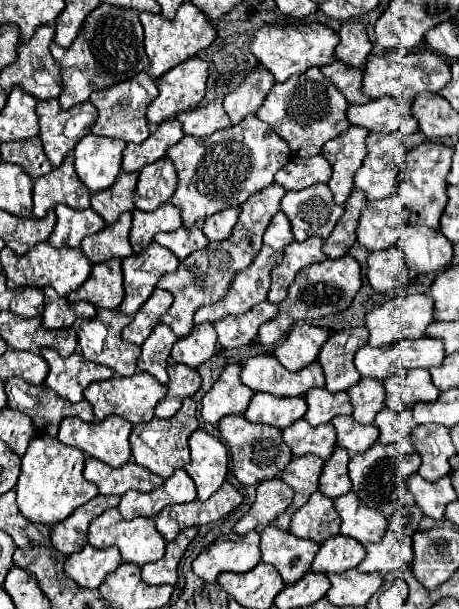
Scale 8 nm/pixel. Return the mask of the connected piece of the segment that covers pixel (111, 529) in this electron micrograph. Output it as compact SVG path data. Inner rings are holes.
M117 508L105 510L101 516L97 516L91 526L89 526L89 544L95 548L109 548L117 546L121 550L121 556L125 562L143 566L147 562L155 562L165 554L165 540L159 536L155 530L155 522L151 518L133 518L133 520L123 520L119 516Z

